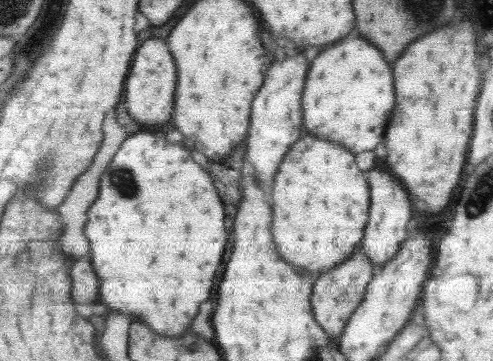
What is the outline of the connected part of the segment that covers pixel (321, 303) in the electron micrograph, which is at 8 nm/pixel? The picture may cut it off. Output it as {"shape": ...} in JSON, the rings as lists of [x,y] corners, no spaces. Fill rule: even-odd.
{"shape":[[[359,243],[358,248],[354,250],[354,254],[350,254],[348,260],[320,274],[314,281],[313,296],[310,297],[311,310],[314,313],[314,320],[320,324],[324,332],[328,332],[328,337],[336,339],[342,334],[351,314],[362,302],[366,288],[376,271],[377,269],[366,258],[366,254],[362,252]]]}

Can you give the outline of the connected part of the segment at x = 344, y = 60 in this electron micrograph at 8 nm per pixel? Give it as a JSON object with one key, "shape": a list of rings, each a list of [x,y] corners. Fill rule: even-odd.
{"shape":[[[360,34],[322,48],[312,60],[302,93],[304,132],[336,142],[350,154],[370,152],[384,140],[394,106],[392,72],[382,54]]]}

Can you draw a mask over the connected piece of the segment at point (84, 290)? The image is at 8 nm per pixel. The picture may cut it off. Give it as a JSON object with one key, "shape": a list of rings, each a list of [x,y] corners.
{"shape":[[[71,257],[70,275],[73,277],[74,302],[96,304],[100,282],[92,262],[86,257]]]}

